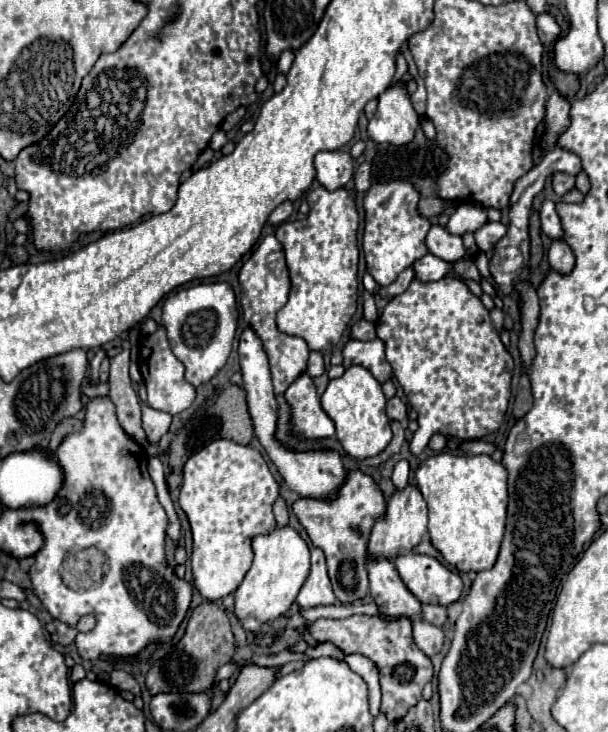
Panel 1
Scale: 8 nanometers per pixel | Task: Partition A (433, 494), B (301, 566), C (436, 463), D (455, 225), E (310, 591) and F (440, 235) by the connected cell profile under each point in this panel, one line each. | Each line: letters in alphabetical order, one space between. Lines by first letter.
A C
B
D
E
F

